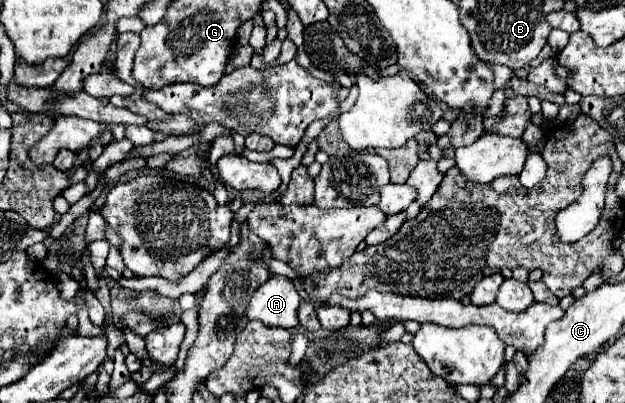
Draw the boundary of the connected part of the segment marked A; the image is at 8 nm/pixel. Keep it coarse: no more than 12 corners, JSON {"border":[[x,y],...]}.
{"border":[[273,275],[253,293],[247,315],[295,329],[301,303],[293,281]]}

